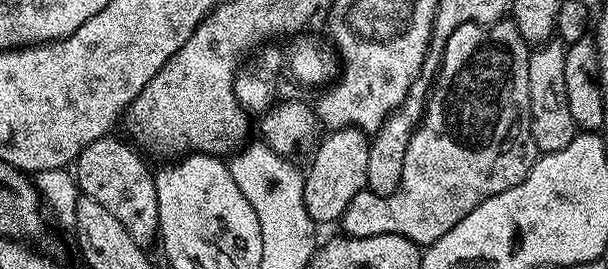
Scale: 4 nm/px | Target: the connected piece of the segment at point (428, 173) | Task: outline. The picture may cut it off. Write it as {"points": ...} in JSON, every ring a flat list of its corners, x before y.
{"points":[[508,18,498,20,494,24,478,24,478,30,470,38,466,38,464,42,462,42,462,26,458,26,448,35,448,39,443,41,442,48,444,48,444,53,440,56,440,69,437,70,436,81,432,84,432,96,430,92,424,105,420,123,412,131,412,137,406,146,402,178,404,185,400,188,400,192,396,192,396,196,392,196,392,200,383,200,378,194,367,190,354,194,354,198,346,206,344,215,338,221,339,227,344,227,342,230,344,236,368,238,382,234,398,234,402,238,413,240,415,244,421,246,433,244,438,238,442,238,442,234,446,234,446,230,458,226,458,222,462,222,462,218,466,218,466,214,470,214,470,210,474,210,479,204,486,202,486,198,494,198,494,194,502,194,502,190,510,190,510,186,518,186,518,182,522,182,526,178,526,174,536,163,538,149,530,134,530,118,528,117,530,110,530,86,528,85,530,48,521,39,516,30,516,25]]}

